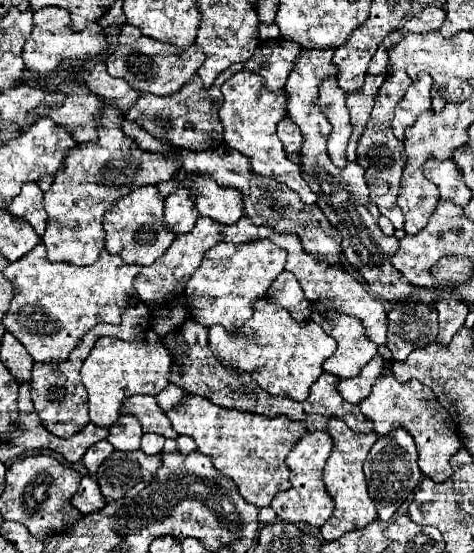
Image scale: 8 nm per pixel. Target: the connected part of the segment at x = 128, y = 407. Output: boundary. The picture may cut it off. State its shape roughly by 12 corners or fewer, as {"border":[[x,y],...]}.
{"border":[[133,396],[121,412],[137,416],[143,432],[177,438],[153,396]]}

